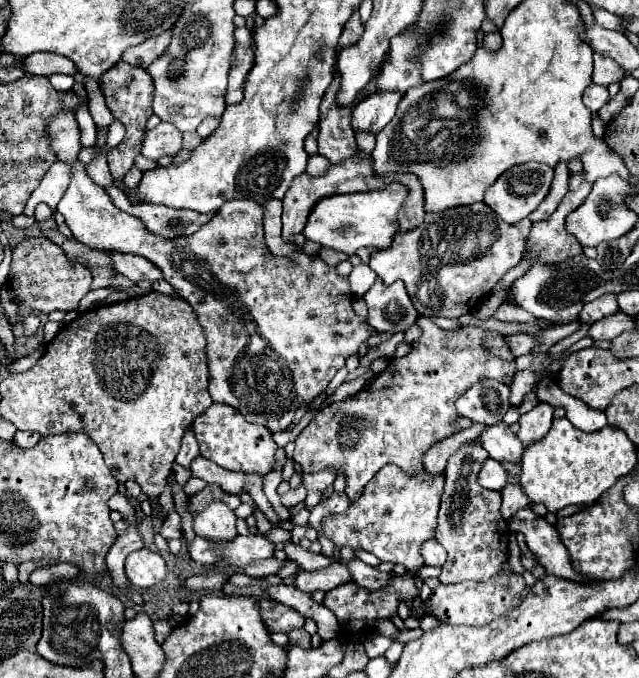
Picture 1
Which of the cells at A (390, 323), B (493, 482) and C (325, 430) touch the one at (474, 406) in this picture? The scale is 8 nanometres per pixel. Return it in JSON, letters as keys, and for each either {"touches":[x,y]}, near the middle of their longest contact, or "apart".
{"A":"apart","B":"apart","C":{"touches":[472,385]}}

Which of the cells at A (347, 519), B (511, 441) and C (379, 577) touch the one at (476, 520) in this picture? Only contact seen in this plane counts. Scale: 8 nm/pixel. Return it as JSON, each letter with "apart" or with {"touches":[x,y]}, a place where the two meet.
{"A":{"touches":[439,505]},"B":{"touches":[483,448]},"C":"apart"}

